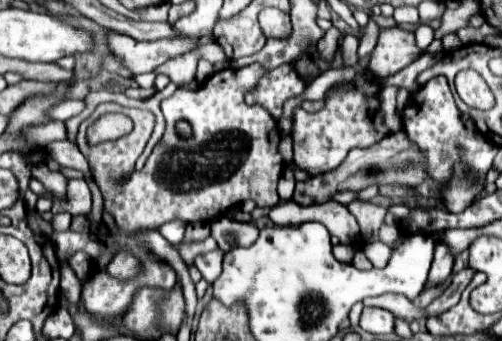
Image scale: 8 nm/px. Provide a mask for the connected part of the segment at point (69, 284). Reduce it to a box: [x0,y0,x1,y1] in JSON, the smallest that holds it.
[60,261,80,303]

